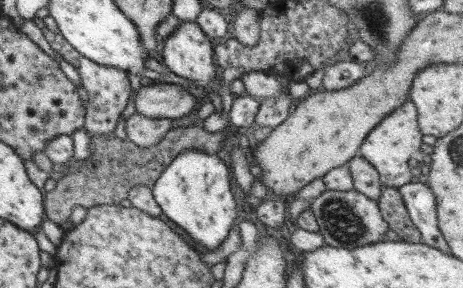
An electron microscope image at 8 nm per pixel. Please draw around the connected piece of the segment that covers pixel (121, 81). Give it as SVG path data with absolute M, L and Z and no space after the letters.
M43 27L41 31L42 35L44 35L44 39L46 39L46 42L50 45L50 48L60 54L61 58L76 70L76 74L78 74L78 78L80 78L80 84L82 84L82 88L84 88L84 92L86 92L83 130L89 135L112 137L116 122L119 116L121 116L120 112L124 110L124 106L126 106L128 97L130 96L130 85L128 84L127 73L119 71L114 67L96 64L84 58L78 51L70 47L66 43L66 40L62 39L60 34L53 34L46 27Z

